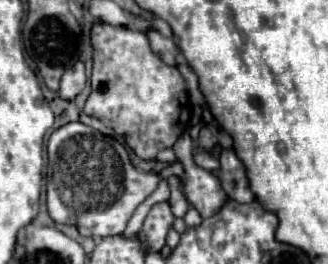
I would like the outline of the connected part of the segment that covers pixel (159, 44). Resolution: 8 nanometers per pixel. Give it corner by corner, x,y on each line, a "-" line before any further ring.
148,32
146,34
148,40
150,40
150,46
152,50
168,64
168,66
176,66
176,56
178,56
178,46
176,46
176,40
174,38
166,38
162,36
160,32

